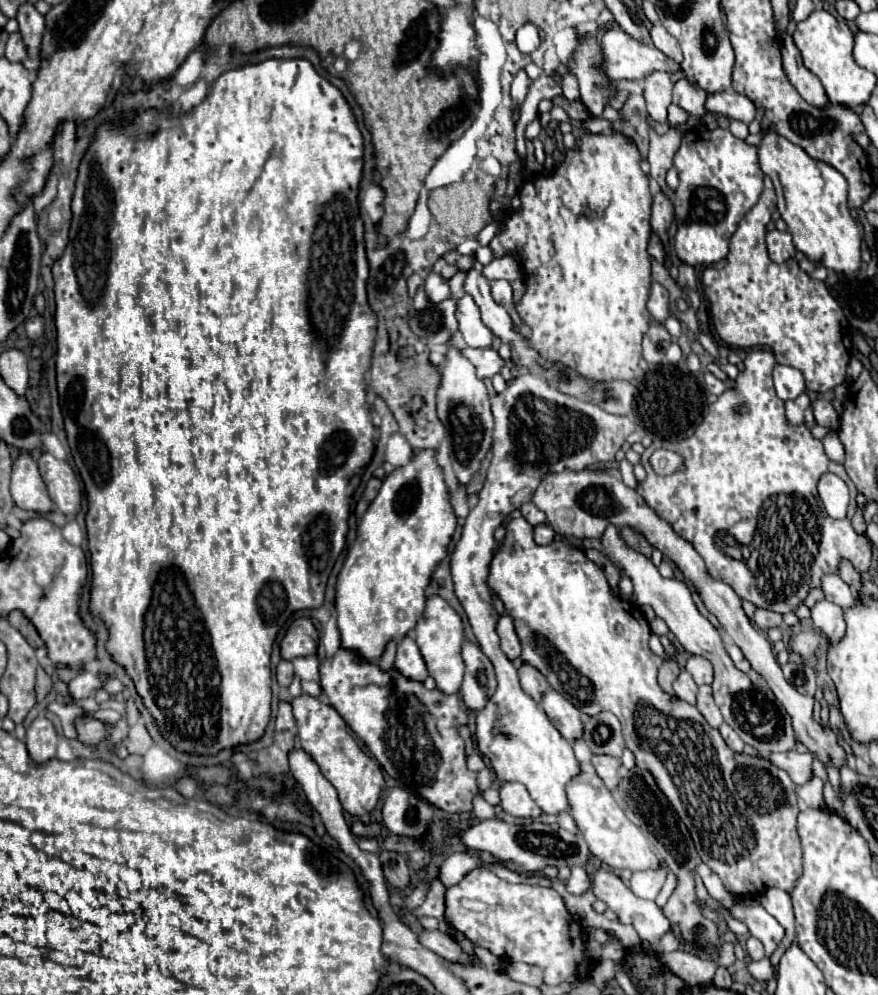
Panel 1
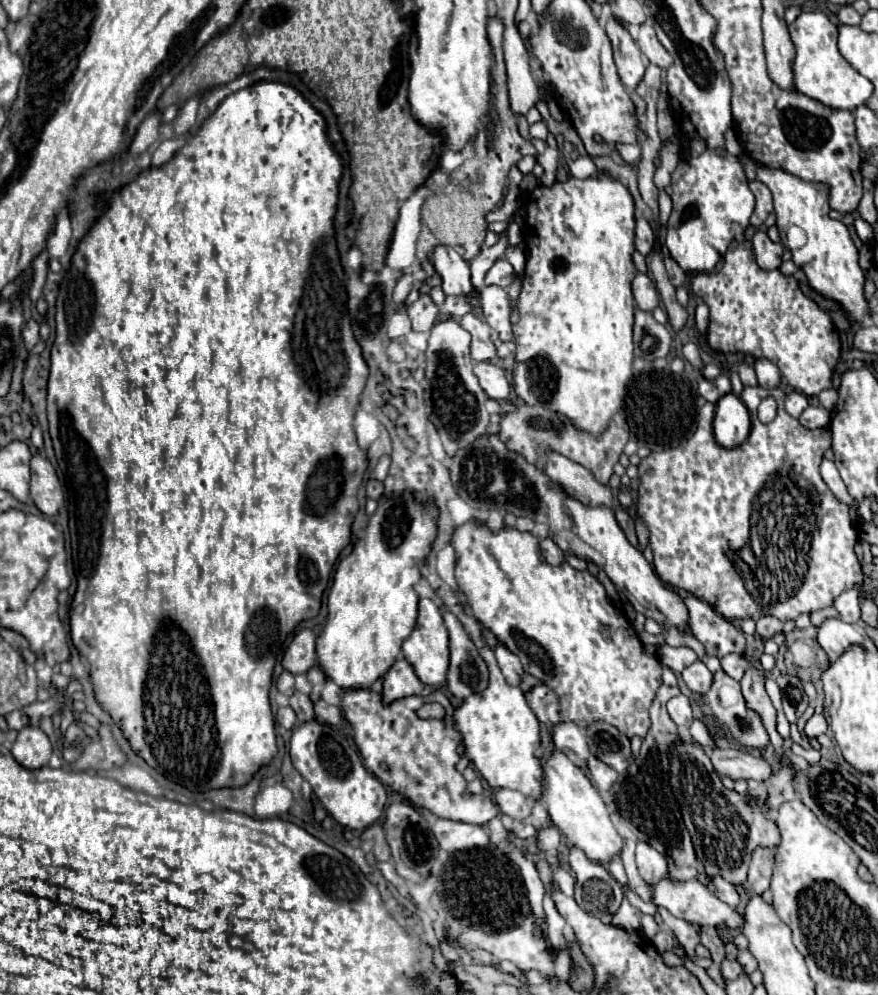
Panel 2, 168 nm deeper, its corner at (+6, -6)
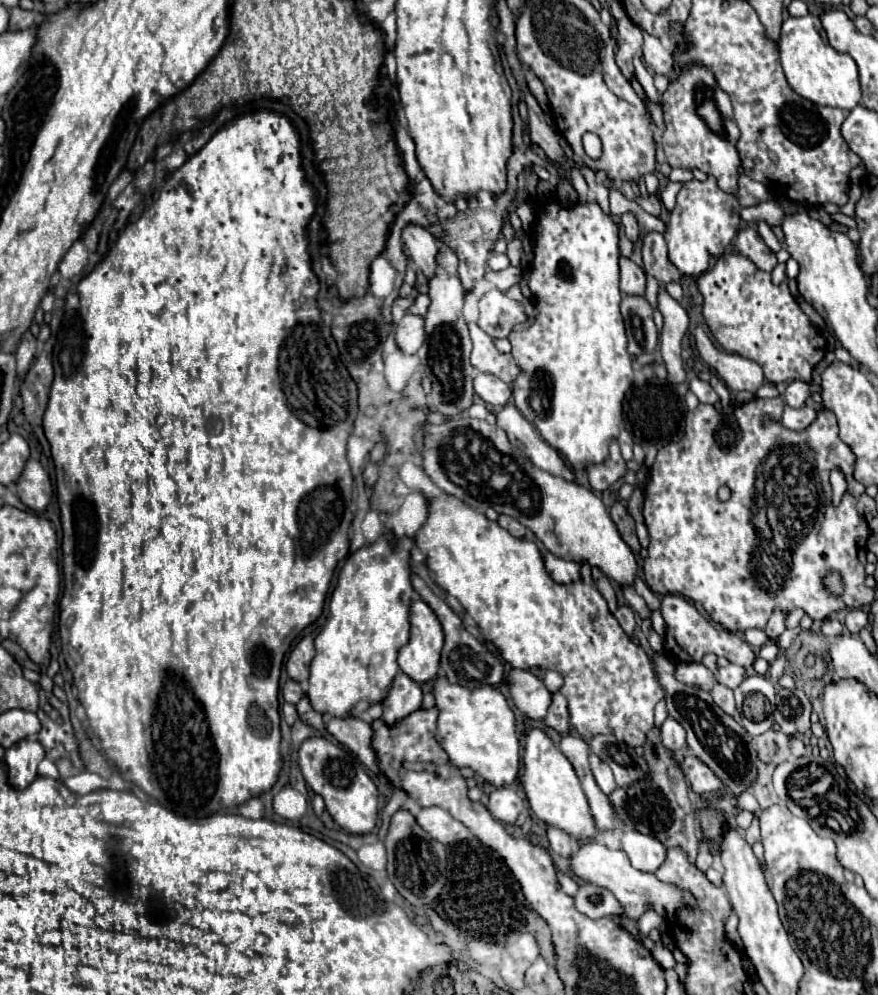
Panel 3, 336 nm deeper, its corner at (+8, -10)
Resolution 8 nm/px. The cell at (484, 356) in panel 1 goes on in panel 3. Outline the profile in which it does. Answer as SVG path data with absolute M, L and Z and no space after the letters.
M479 373L475 377L475 393L491 407L503 407L511 399L511 387L499 377L487 373Z

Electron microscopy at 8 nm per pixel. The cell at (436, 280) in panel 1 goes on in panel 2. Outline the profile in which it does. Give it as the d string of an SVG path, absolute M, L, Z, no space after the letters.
M421 295L413 305L407 307L407 315L411 319L413 331L429 331L437 321L439 309L429 295Z

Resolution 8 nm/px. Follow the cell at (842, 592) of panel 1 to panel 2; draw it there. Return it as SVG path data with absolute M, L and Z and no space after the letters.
M859 587L841 593L835 599L835 609L839 611L841 619L847 623L857 623L861 619L861 609L859 609Z

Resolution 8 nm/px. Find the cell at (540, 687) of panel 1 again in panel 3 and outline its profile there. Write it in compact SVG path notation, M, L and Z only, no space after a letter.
M553 693L547 717L543 719L543 723L551 729L555 729L557 733L565 735L569 733L569 713L567 713L567 701L561 693Z

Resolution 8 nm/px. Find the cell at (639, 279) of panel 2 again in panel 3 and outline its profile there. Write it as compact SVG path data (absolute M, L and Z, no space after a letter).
M621 257L621 293L623 295L645 295L645 273L631 259Z

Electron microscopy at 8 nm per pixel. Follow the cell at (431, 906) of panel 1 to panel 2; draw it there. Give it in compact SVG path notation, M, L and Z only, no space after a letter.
M437 819L431 827L433 835L437 837L441 849L445 851L463 851L473 847L485 847L489 845L489 837L483 827L461 823L461 821L449 821L449 819Z

